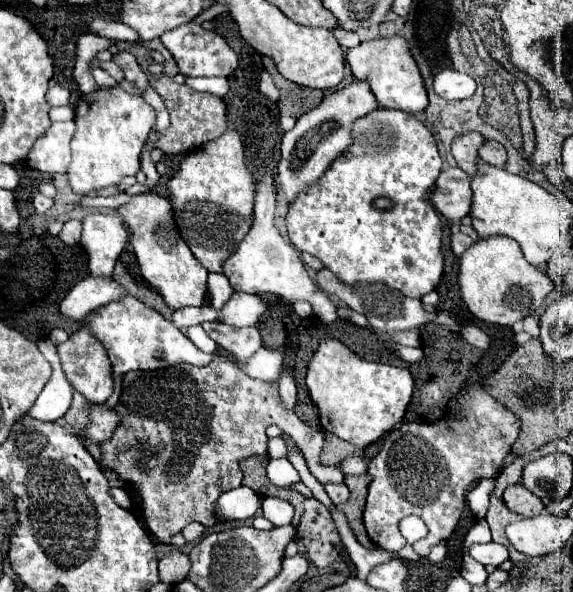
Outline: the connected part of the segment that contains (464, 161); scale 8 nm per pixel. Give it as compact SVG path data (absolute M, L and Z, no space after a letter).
M468 133L460 135L452 143L452 155L460 169L464 169L470 177L476 175L476 163L478 163L478 149L484 143L484 137L480 133Z

